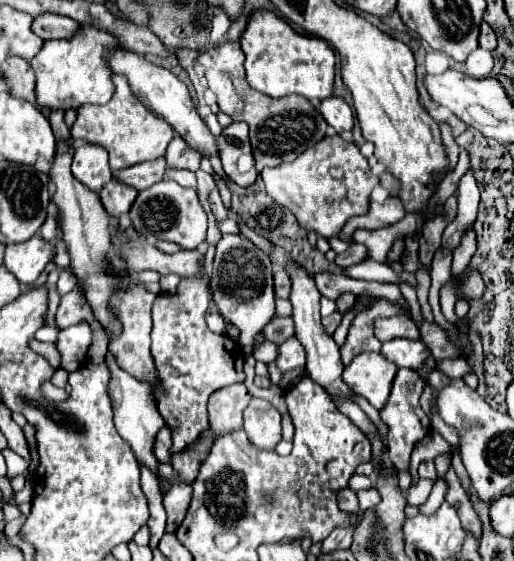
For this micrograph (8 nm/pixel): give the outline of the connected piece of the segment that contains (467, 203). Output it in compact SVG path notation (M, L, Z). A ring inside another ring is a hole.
M468 168L468 172L462 176L460 186L458 186L458 214L456 218L448 224L442 236L442 246L454 250L460 244L462 232L474 224L476 212L478 212L478 202L480 202L480 190L476 186L474 172Z

